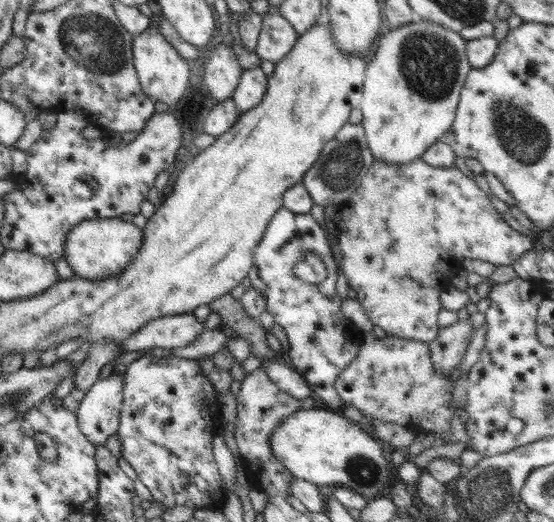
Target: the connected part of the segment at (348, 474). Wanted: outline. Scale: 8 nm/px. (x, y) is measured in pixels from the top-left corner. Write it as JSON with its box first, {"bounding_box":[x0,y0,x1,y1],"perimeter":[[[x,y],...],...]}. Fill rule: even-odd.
{"bounding_box":[270,407,395,499],"perimeter":[[[320,407],[295,411],[275,427],[270,437],[273,455],[292,477],[315,485],[347,486],[366,499],[389,495],[395,480],[395,469],[383,456],[382,445],[383,442],[338,411]]]}

